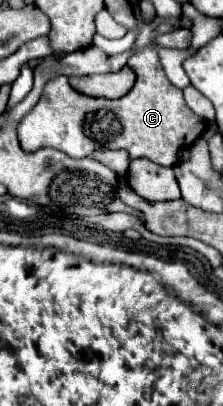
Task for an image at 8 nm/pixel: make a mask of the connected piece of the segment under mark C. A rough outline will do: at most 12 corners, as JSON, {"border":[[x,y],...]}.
{"border":[[145,48],[119,100],[47,82],[25,152],[125,150],[175,166],[207,128]]}

